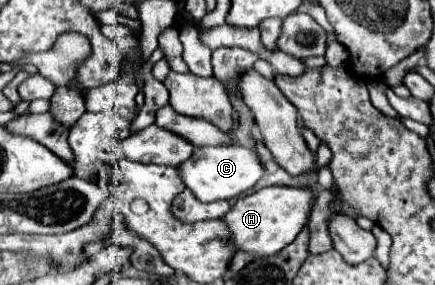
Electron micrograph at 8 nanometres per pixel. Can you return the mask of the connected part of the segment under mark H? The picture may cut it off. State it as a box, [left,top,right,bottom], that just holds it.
[222,187,310,257]

